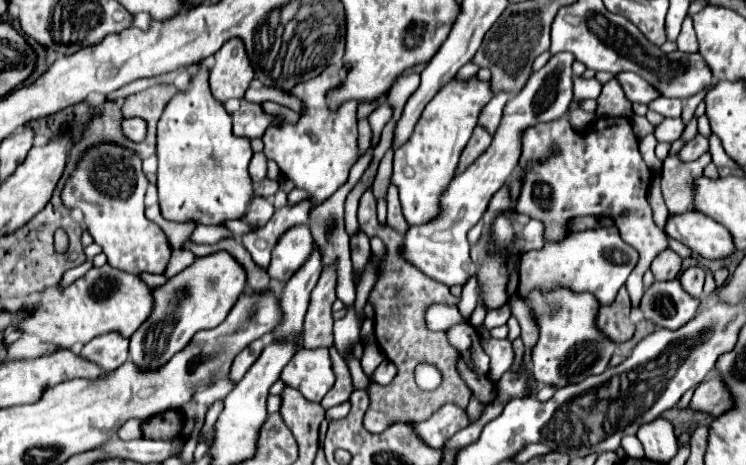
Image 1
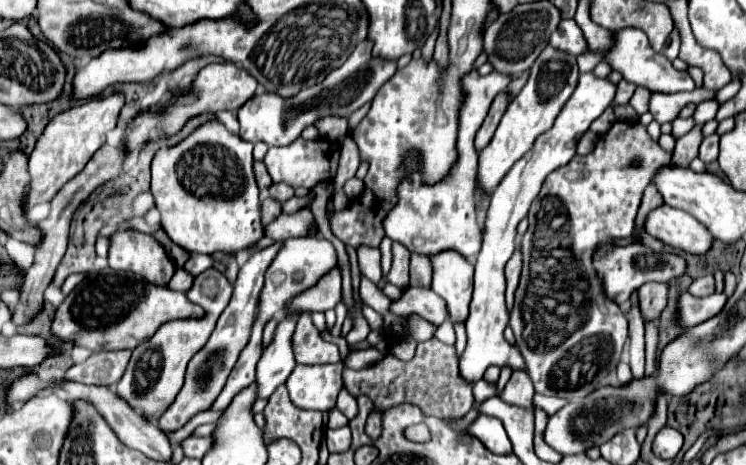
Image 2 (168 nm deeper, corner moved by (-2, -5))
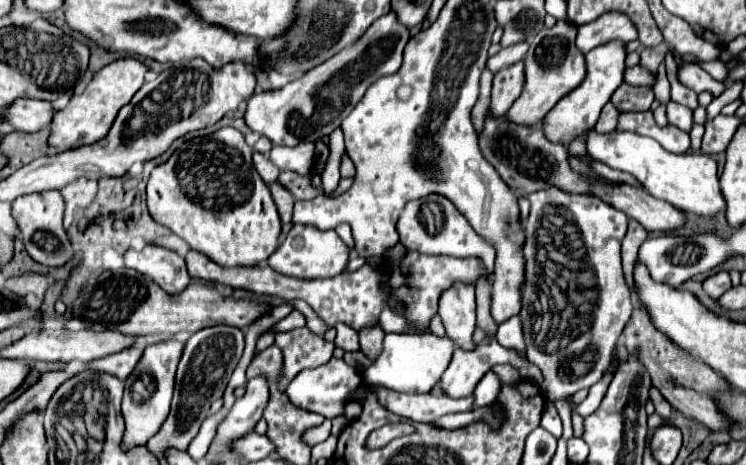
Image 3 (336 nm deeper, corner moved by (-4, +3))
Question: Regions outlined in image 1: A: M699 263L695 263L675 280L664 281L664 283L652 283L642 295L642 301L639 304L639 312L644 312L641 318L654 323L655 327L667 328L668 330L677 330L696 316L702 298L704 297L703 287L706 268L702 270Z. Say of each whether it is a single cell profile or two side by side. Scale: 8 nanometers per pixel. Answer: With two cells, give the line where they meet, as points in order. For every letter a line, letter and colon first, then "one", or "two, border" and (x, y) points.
A: two, border (678, 278), (679, 284), (686, 291), (691, 295), (701, 298)

